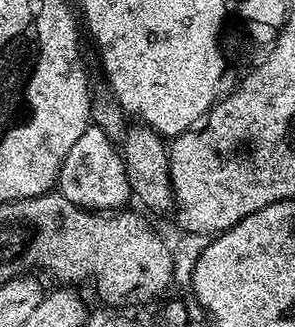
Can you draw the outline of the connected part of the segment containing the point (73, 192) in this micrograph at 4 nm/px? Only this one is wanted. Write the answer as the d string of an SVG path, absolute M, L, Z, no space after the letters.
M93 124L87 126L80 140L72 144L68 156L64 156L64 164L58 173L56 186L64 197L72 200L72 204L76 204L82 210L117 212L132 198L119 147L110 142L108 136L104 136L100 127Z

